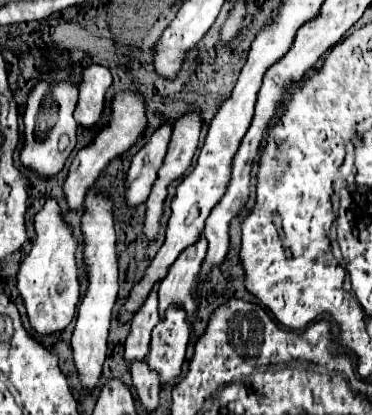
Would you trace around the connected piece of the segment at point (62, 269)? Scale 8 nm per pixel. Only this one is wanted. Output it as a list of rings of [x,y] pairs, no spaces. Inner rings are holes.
[[[47,197],[43,209],[35,215],[35,231],[37,239],[33,243],[33,249],[23,259],[17,273],[17,289],[25,301],[33,329],[39,333],[53,333],[69,325],[79,303],[81,273],[75,259],[79,239],[75,237],[73,227],[65,223],[65,217],[61,215],[61,207],[55,197]]]

